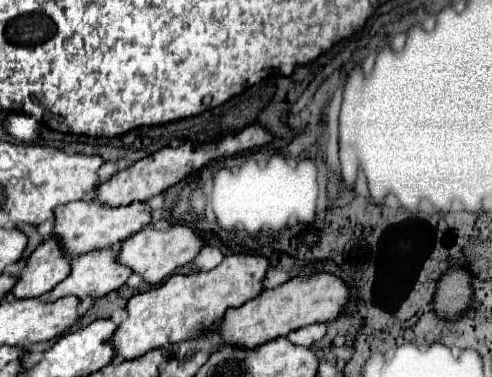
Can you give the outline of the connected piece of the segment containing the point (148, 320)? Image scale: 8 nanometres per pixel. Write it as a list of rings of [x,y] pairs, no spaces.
[[[236,253],[224,257],[218,267],[206,273],[172,275],[164,285],[132,295],[126,303],[126,321],[122,321],[112,335],[112,349],[116,359],[136,359],[152,349],[170,347],[181,341],[196,338],[212,321],[222,319],[230,307],[240,307],[262,291],[262,279],[268,271],[268,259],[262,255]]]

